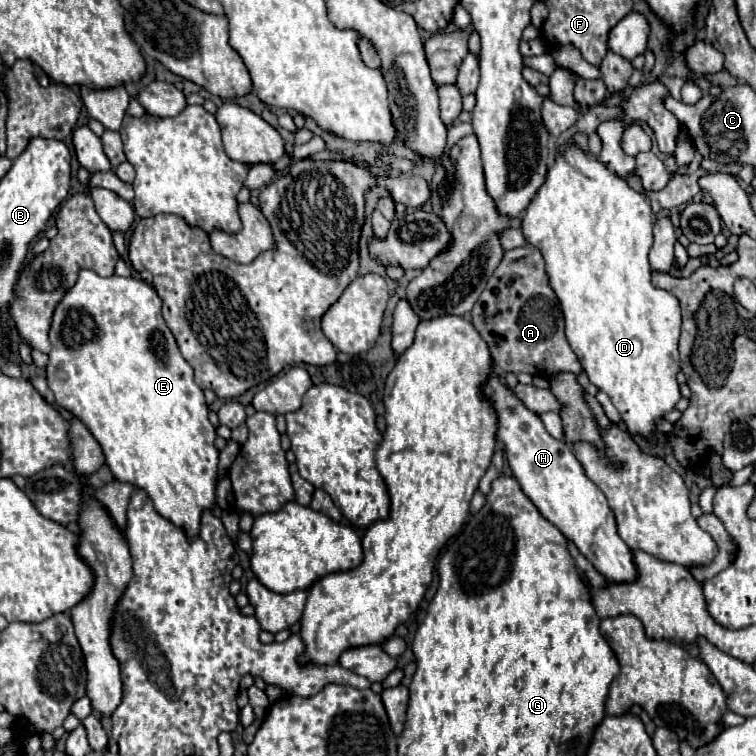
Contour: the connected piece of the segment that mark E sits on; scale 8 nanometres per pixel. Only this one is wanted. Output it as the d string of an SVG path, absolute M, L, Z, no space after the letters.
M81 270L77 284L65 294L65 298L59 302L59 306L55 308L55 314L53 314L53 324L51 324L51 332L49 332L49 340L51 340L53 348L49 352L49 362L47 362L47 382L55 394L57 406L75 414L91 430L95 440L101 444L105 462L111 468L113 476L119 482L129 482L135 488L145 490L151 496L155 510L163 518L171 520L175 526L183 528L187 538L195 538L199 534L203 512L211 510L217 504L215 490L217 490L217 476L219 476L219 450L215 448L215 426L207 418L207 404L203 398L203 390L193 382L193 368L181 356L177 340L171 334L171 330L161 314L161 306L163 306L163 300L155 292L155 288L151 284L147 284L145 280L121 278L121 276L103 278L93 270Z

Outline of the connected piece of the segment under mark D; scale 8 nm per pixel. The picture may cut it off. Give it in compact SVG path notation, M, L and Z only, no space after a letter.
M569 146L555 158L545 184L527 206L521 218L521 230L527 242L545 256L549 284L563 310L567 340L589 376L589 382L611 398L629 434L643 436L657 444L657 424L681 398L677 384L677 372L681 370L677 350L681 308L671 292L651 282L649 250L653 246L653 212L647 198L629 188L629 184L603 162Z

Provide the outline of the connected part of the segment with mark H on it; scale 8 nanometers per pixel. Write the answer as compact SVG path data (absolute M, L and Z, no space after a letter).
M497 374L485 384L485 394L493 400L499 416L497 442L503 444L513 478L521 484L525 496L539 508L561 534L571 540L579 552L605 576L611 584L635 582L639 572L633 558L633 550L621 540L617 532L615 514L609 508L605 494L585 476L581 462L575 458L573 448L565 440L555 440L539 420L539 416L527 410L517 396L499 382Z

